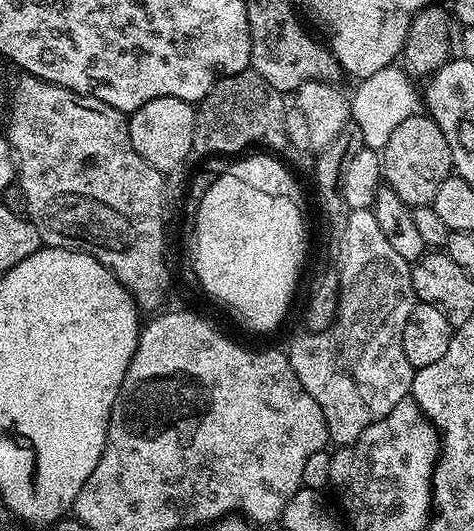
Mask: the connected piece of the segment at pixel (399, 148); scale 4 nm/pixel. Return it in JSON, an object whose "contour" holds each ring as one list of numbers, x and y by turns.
{"contour":[[424,113,403,120,390,134,380,153,380,171,383,182,402,199,402,203,411,205,430,205,434,195,438,195,438,187,446,178,453,176,450,143,446,143,446,135,442,135,442,127,434,123,434,119]]}

